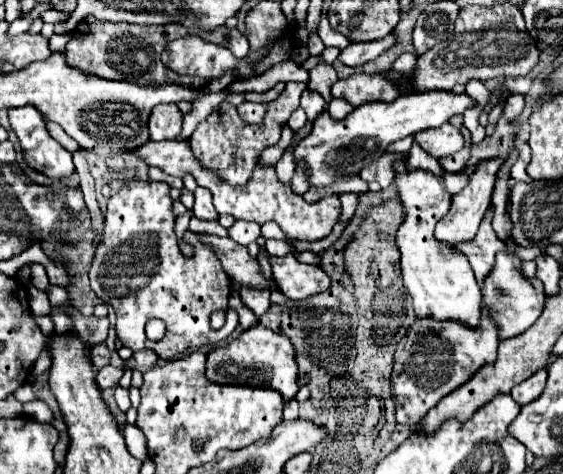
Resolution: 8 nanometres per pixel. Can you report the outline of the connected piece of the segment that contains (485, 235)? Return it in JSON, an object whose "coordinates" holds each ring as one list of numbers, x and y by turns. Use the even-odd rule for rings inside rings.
{"coordinates":[[489,210,485,212,485,218,483,218,481,228,475,234,475,238,469,242,461,242,461,246,457,246,457,250,461,250,469,258,469,264,471,264,475,278,479,282,493,270,493,262,495,262,497,252,509,250,509,254,517,254,521,260,535,260,543,252,541,248,521,248,513,242,499,240,491,228]]}

